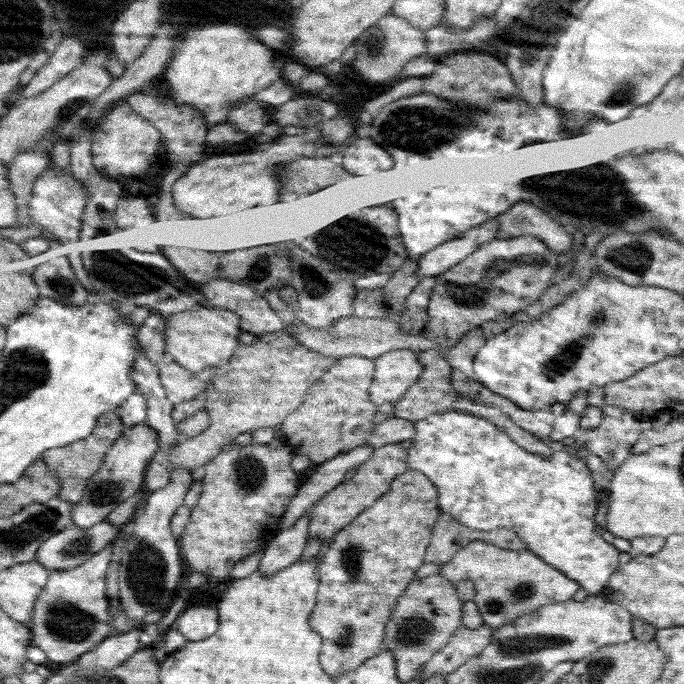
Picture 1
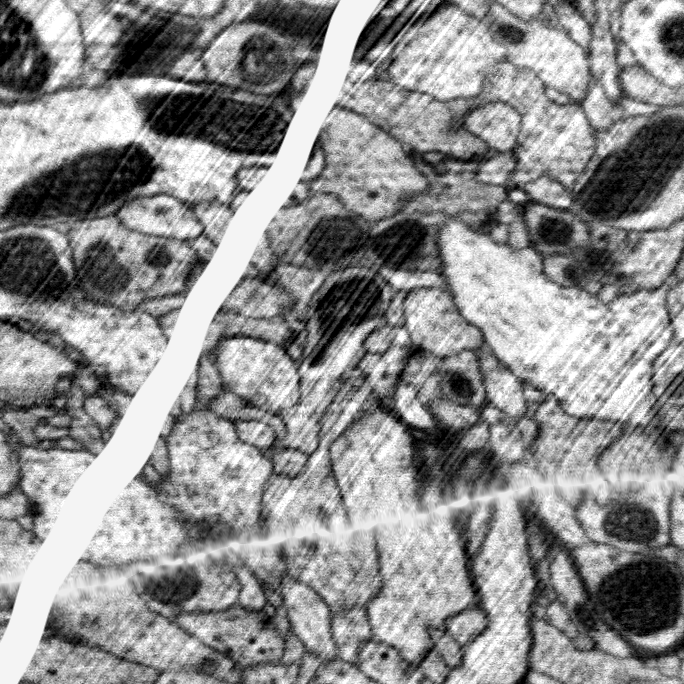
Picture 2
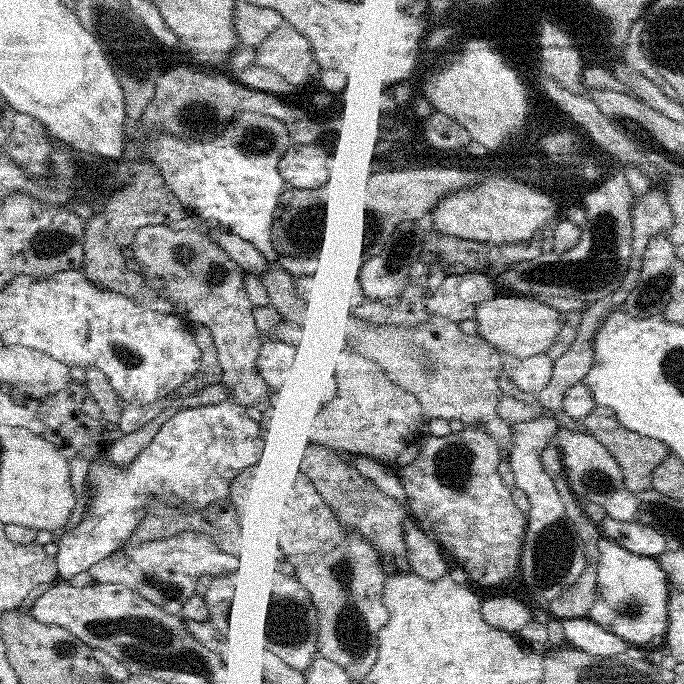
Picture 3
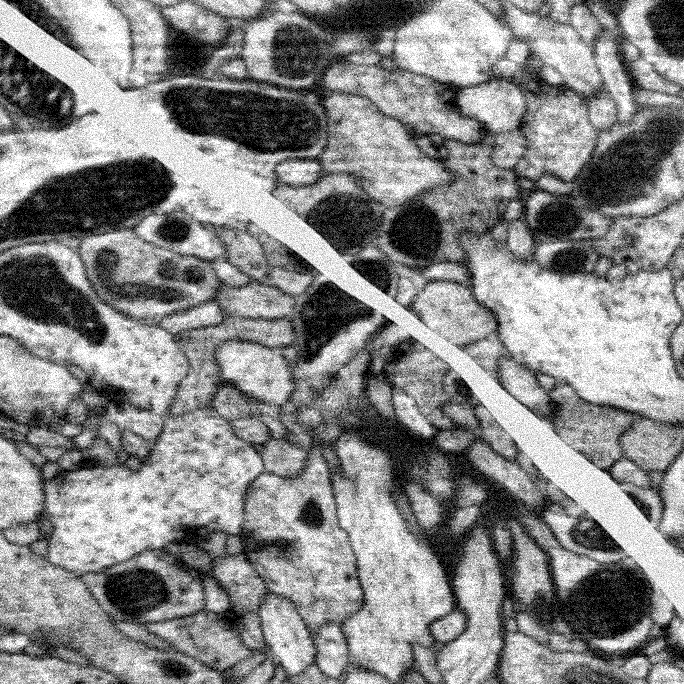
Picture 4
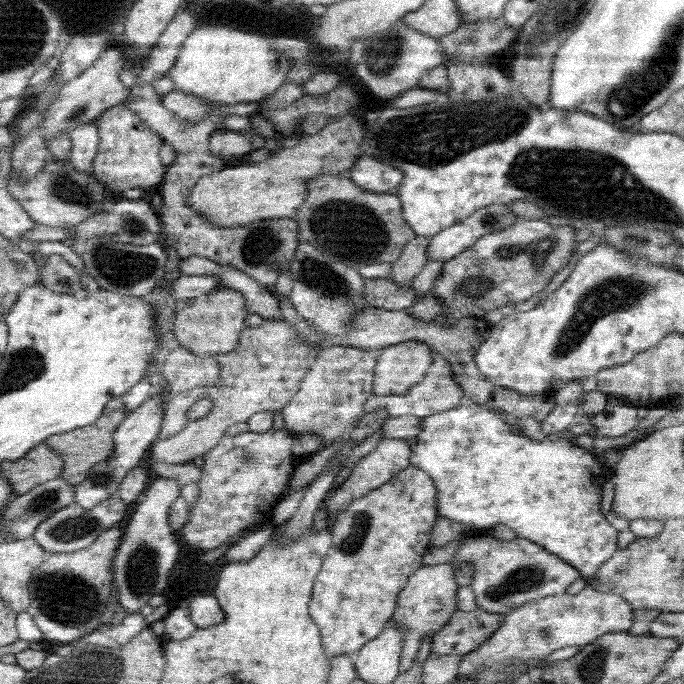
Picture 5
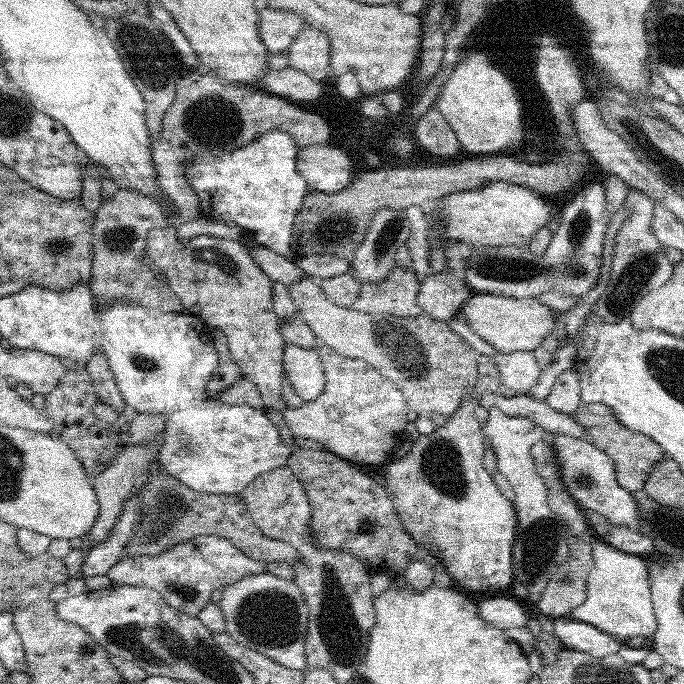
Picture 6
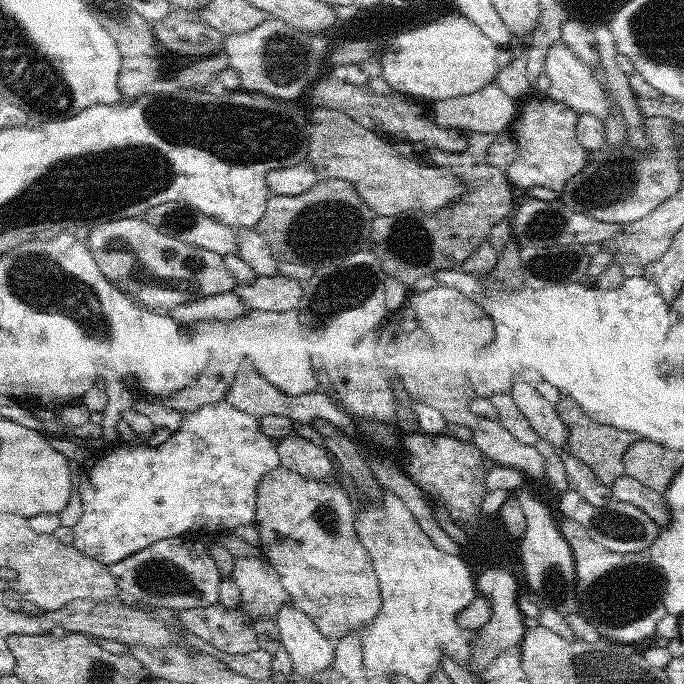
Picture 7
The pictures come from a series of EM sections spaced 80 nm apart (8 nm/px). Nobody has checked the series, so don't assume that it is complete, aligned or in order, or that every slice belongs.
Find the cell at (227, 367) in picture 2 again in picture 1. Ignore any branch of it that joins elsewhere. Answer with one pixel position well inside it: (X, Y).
(395, 370)

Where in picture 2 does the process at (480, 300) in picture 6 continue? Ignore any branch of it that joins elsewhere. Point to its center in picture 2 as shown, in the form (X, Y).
(432, 317)

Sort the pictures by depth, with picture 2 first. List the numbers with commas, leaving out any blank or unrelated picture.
2, 4, 7, 5, 1, 3, 6

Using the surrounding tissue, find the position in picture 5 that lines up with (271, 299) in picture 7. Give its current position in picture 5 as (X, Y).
(404, 298)

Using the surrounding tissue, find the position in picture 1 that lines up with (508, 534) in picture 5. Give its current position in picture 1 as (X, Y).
(510, 544)

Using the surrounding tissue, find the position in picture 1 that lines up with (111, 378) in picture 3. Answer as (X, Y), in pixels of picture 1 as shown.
(566, 391)

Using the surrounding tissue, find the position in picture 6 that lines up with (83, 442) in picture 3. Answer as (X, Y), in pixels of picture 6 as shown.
(93, 444)

